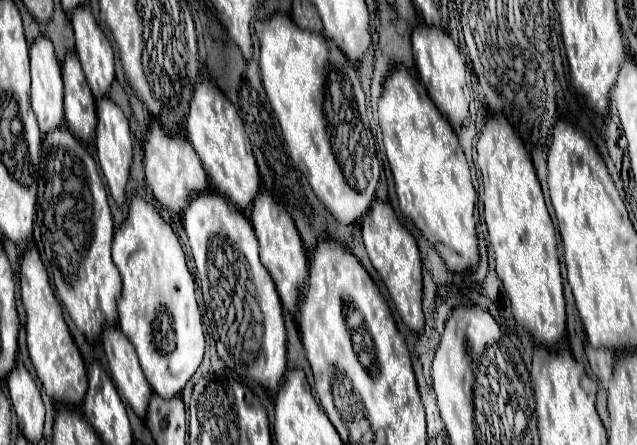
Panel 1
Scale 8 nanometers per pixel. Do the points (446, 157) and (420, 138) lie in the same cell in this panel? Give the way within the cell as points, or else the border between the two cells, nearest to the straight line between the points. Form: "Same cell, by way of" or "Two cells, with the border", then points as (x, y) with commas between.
Same cell, by way of (434, 145)

